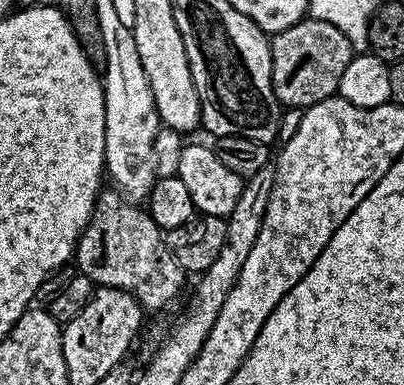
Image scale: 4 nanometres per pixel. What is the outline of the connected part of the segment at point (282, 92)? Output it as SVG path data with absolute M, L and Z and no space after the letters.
M306 16L291 28L283 28L283 32L272 35L269 47L273 91L285 108L308 108L334 97L339 88L339 79L355 53L347 36L343 36L335 24L327 24L327 20L312 16Z

